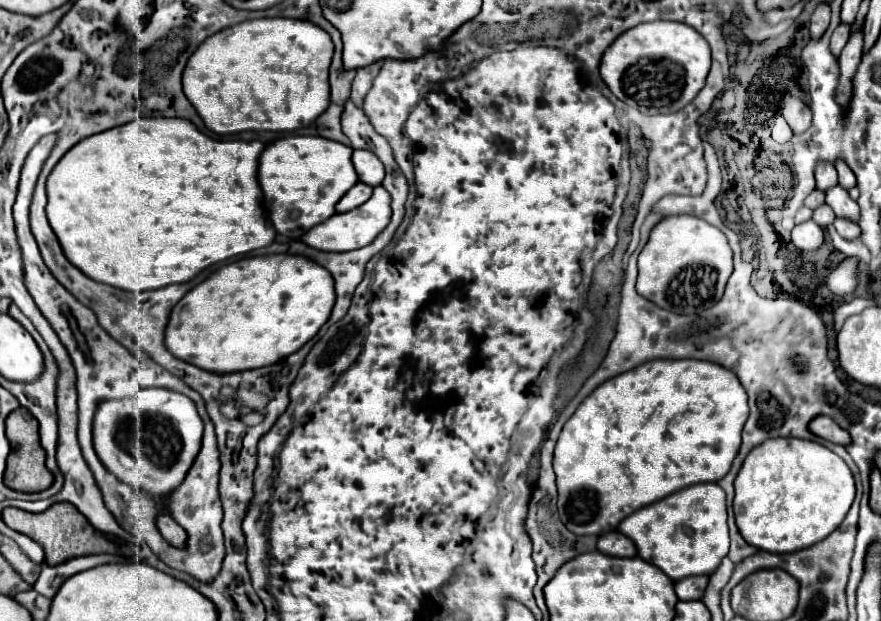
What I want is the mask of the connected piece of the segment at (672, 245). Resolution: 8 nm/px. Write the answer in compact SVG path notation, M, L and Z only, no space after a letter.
M674 214L662 218L652 228L646 246L638 256L636 292L664 310L676 314L700 314L722 298L730 274L732 250L722 230L702 218Z

